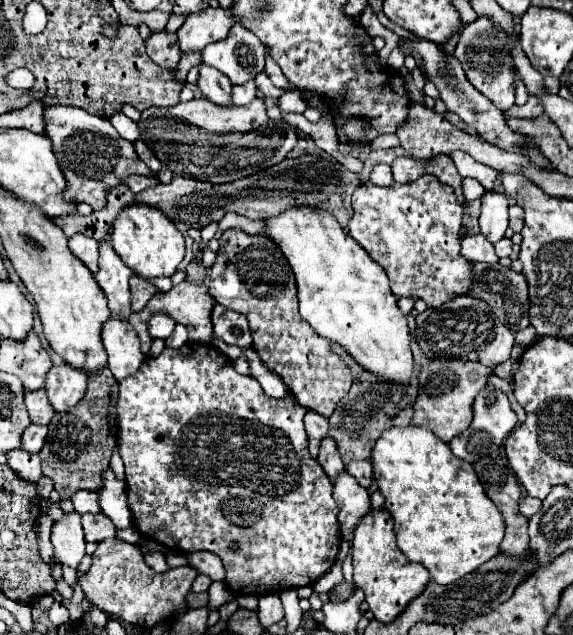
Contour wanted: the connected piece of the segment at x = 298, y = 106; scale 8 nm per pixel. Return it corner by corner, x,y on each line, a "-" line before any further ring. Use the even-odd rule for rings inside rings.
286,91
280,99
278,99
278,107
282,113
304,113
306,103
302,101
298,91

